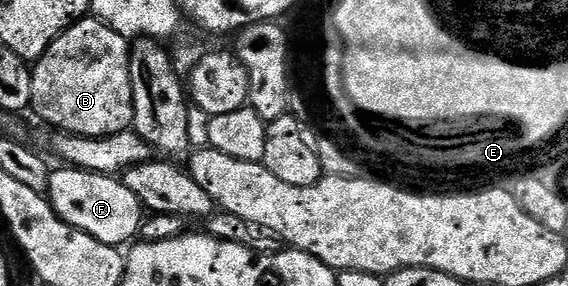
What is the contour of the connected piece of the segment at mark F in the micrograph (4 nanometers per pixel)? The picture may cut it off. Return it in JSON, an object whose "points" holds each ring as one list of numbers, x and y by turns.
{"points":[[60,166,57,172,55,169,48,173,46,195,58,219,98,238,98,242,124,246,137,239,142,223,142,205,134,193,126,190,123,179]]}

